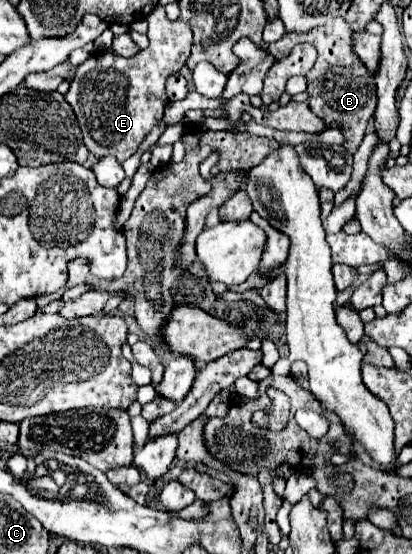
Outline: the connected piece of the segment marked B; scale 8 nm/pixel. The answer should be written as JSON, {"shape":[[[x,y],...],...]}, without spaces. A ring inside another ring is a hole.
{"shape":[[[334,18],[334,22],[316,26],[308,34],[286,34],[282,40],[272,42],[268,52],[272,56],[274,56],[274,50],[278,54],[288,54],[294,48],[294,44],[302,44],[302,42],[308,42],[318,50],[316,64],[312,66],[310,74],[306,74],[306,78],[308,78],[306,92],[310,96],[308,106],[324,122],[344,122],[346,142],[348,142],[344,146],[350,152],[354,152],[354,150],[358,150],[358,146],[366,134],[368,120],[374,116],[376,86],[374,86],[374,76],[366,70],[366,66],[362,66],[362,60],[352,52],[350,34],[352,34],[352,28],[348,26],[348,22],[344,18]]]}

